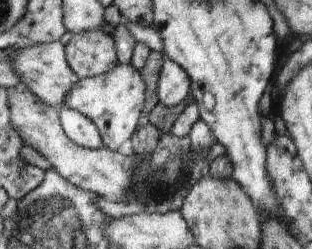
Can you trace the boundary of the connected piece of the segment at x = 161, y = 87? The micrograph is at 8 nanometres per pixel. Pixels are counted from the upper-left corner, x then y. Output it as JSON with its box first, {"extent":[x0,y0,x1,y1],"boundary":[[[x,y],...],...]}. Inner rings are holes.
{"extent":[157,57,191,107],"boundary":[[[165,57],[157,85],[158,101],[165,107],[175,107],[191,94],[191,81],[185,71]]]}

